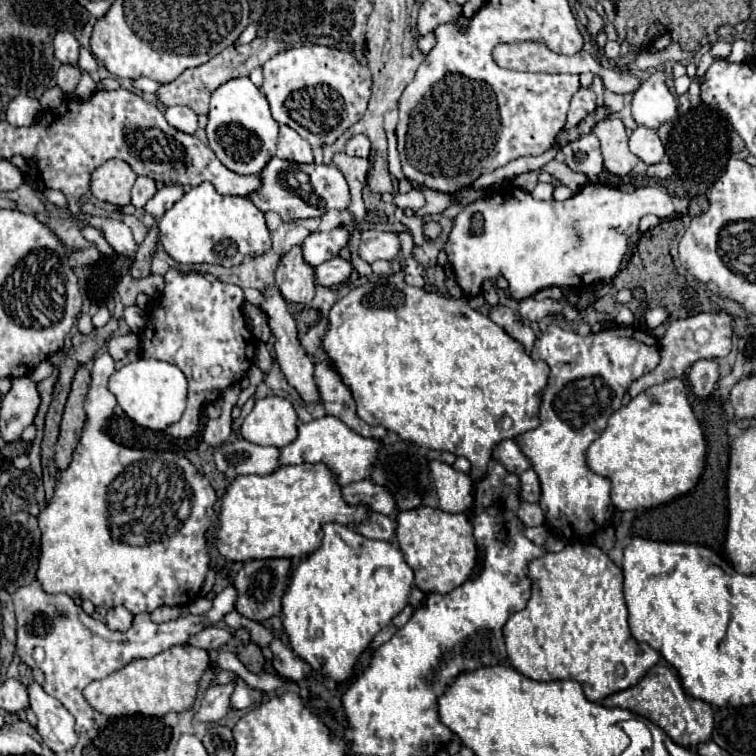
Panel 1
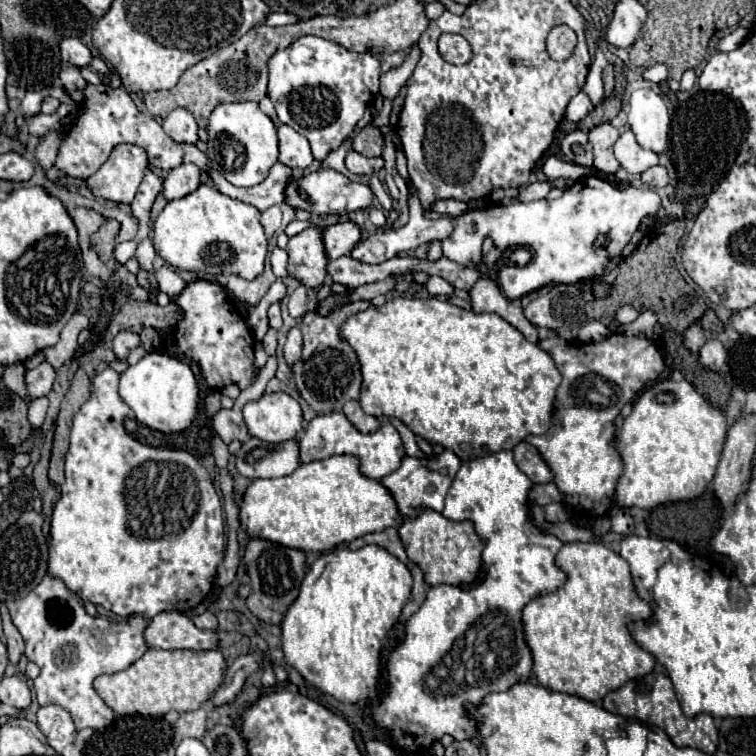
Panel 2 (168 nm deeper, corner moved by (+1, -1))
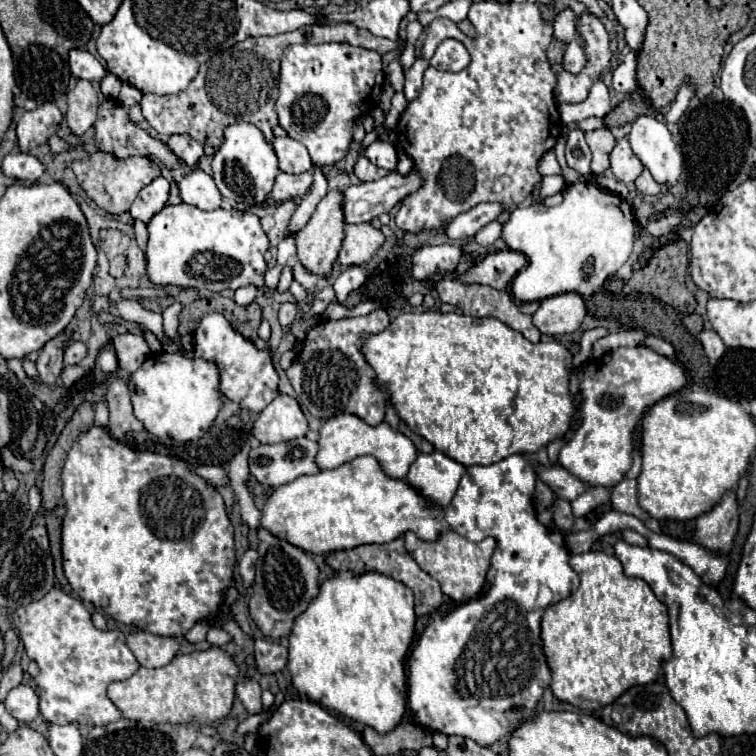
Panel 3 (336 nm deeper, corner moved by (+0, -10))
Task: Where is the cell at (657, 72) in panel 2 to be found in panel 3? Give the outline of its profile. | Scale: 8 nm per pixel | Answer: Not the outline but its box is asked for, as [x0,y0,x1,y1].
[613,52,637,92]

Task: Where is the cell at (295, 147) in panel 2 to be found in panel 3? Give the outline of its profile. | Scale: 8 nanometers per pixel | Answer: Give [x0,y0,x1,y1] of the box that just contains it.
[273,136,313,174]

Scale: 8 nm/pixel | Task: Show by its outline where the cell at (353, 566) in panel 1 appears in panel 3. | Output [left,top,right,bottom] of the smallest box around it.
[287,572,413,734]

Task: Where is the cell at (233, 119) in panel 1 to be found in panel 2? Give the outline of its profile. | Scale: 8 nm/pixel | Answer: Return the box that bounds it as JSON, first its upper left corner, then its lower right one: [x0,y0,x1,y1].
[208,101,278,187]

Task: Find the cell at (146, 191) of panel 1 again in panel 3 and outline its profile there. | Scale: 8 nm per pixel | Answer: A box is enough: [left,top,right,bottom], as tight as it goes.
[129,176,169,222]

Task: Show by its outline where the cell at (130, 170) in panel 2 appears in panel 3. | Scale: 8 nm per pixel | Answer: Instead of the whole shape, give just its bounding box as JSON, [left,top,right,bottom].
[71,152,161,214]

